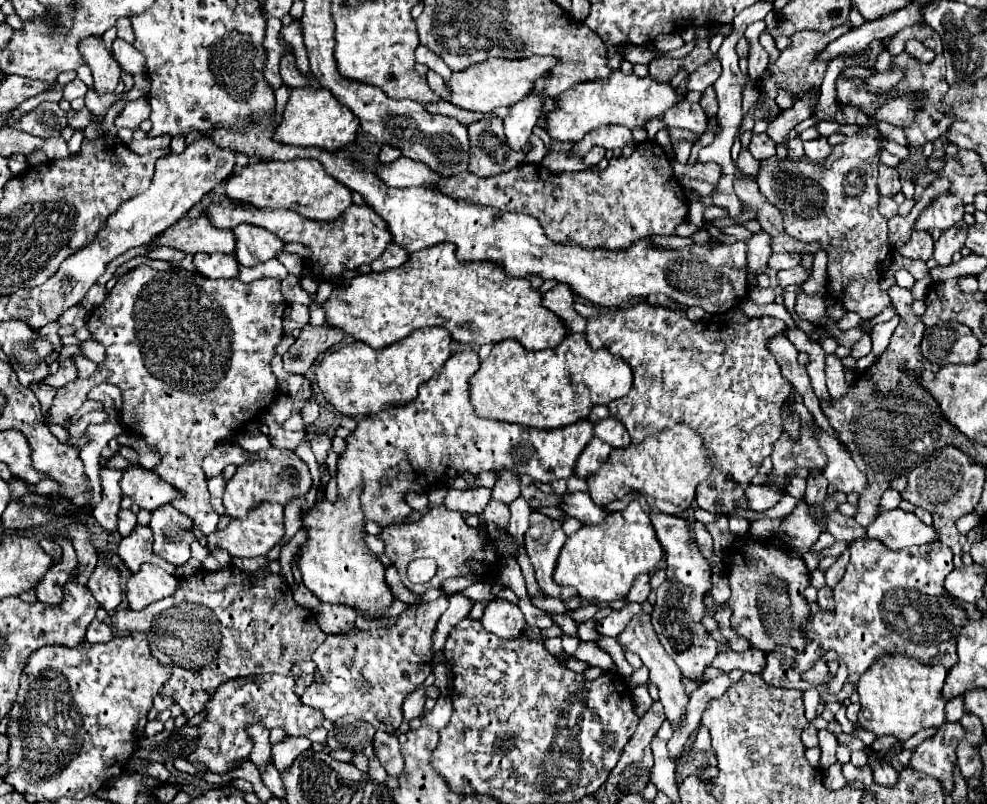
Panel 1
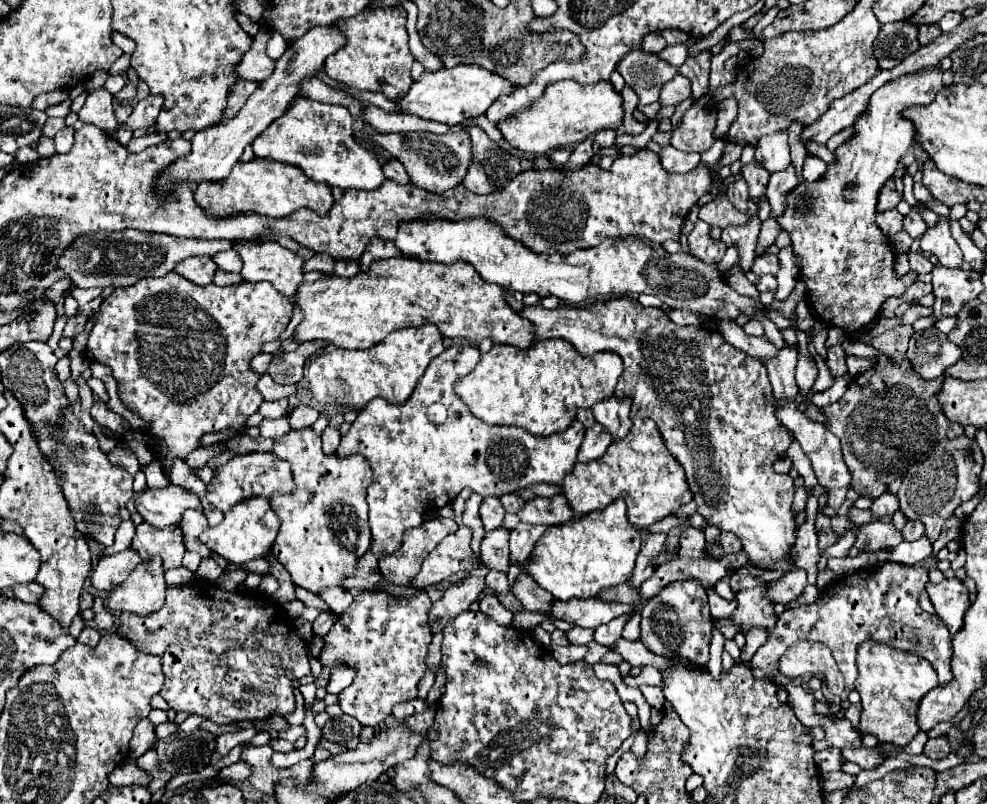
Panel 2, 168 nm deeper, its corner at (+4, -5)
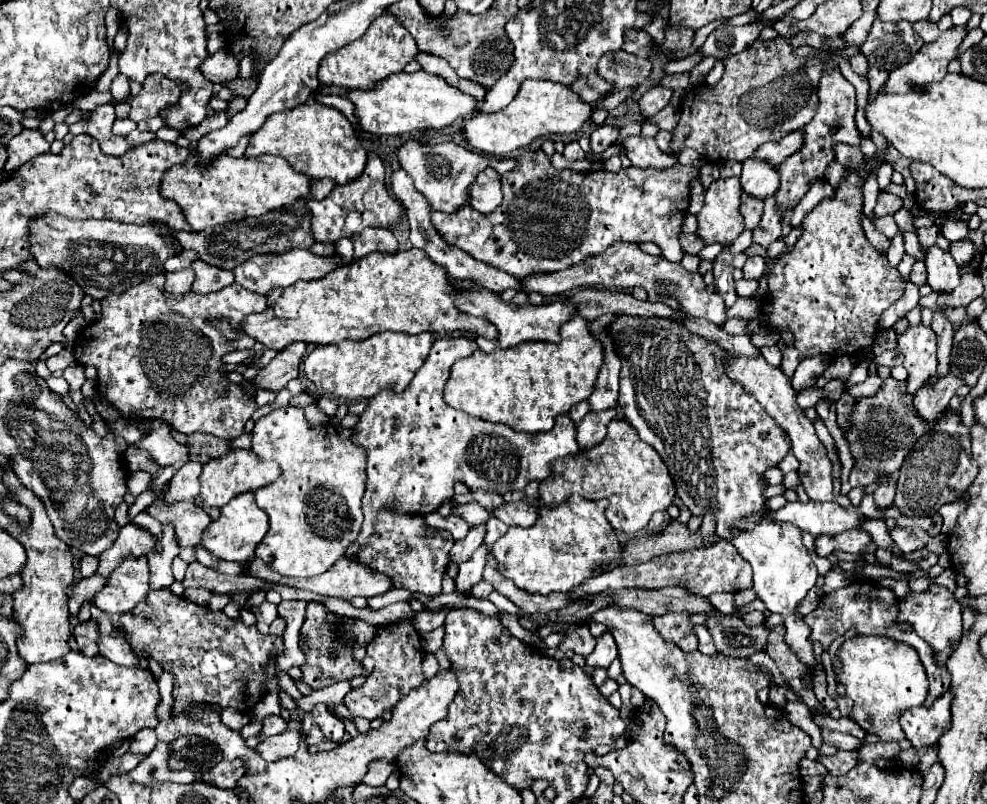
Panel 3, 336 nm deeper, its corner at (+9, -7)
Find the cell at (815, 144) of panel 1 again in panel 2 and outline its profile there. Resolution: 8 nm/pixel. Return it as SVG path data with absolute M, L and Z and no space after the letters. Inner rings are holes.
M808 154L804 160L804 166L802 166L802 176L812 182L812 180L820 178L824 172L826 172L826 162L822 162L818 156Z

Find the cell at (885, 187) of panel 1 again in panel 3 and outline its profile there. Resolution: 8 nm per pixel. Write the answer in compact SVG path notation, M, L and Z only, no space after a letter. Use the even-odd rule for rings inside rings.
M881 192L879 200L877 200L877 206L875 206L875 216L881 218L881 216L895 214L901 206L903 206L903 200L899 196L893 196L889 192Z

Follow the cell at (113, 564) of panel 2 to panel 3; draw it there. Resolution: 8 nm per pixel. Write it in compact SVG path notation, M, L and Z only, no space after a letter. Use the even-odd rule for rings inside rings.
M93 574L91 578L81 580L77 584L77 588L73 590L73 594L69 596L69 614L71 616L77 616L81 604L87 602L87 600L91 600L103 586L105 586L105 578L99 576L99 574Z

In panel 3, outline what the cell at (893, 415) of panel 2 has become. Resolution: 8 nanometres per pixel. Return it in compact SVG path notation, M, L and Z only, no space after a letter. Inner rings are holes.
M877 394L873 398L857 400L853 408L853 428L845 432L855 456L855 466L851 470L851 486L869 486L877 480L879 472L895 472L901 468L905 456L913 444L929 432L933 422L925 422L913 410L911 396L907 394Z

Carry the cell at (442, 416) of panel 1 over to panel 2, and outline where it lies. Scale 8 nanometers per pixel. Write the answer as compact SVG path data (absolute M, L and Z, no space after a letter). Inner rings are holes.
M450 346L438 358L430 362L426 374L414 388L414 394L406 404L390 404L382 398L370 400L360 412L348 434L336 450L338 456L362 454L372 466L372 486L368 486L368 506L370 506L370 528L372 540L370 552L390 554L402 542L402 532L412 526L420 526L424 514L446 506L458 496L460 490L470 488L480 496L502 496L526 488L530 484L562 484L562 478L574 468L576 454L584 438L584 426L576 420L568 430L552 436L534 436L528 430L516 426L490 426L472 416L466 404L460 402L454 392L456 380L464 378L480 362L480 352L476 346Z

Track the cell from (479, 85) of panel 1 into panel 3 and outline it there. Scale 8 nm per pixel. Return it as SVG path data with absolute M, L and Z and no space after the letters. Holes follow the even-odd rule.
M423 70L413 74L391 74L383 78L377 86L369 90L349 90L347 98L353 102L353 114L359 120L359 126L371 134L405 134L421 128L441 130L455 120L469 118L477 112L477 102L473 96L463 94L461 90L449 86L443 78L427 74Z

